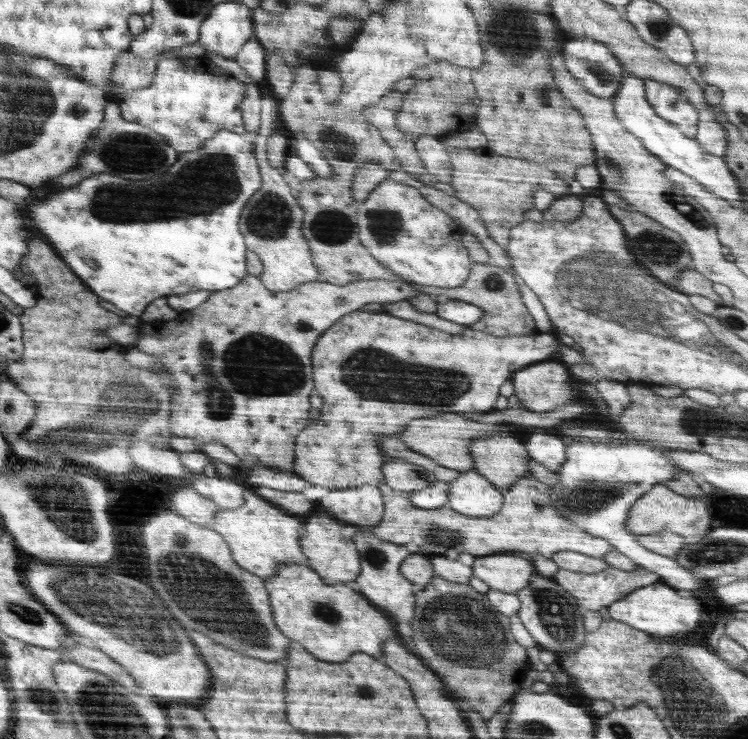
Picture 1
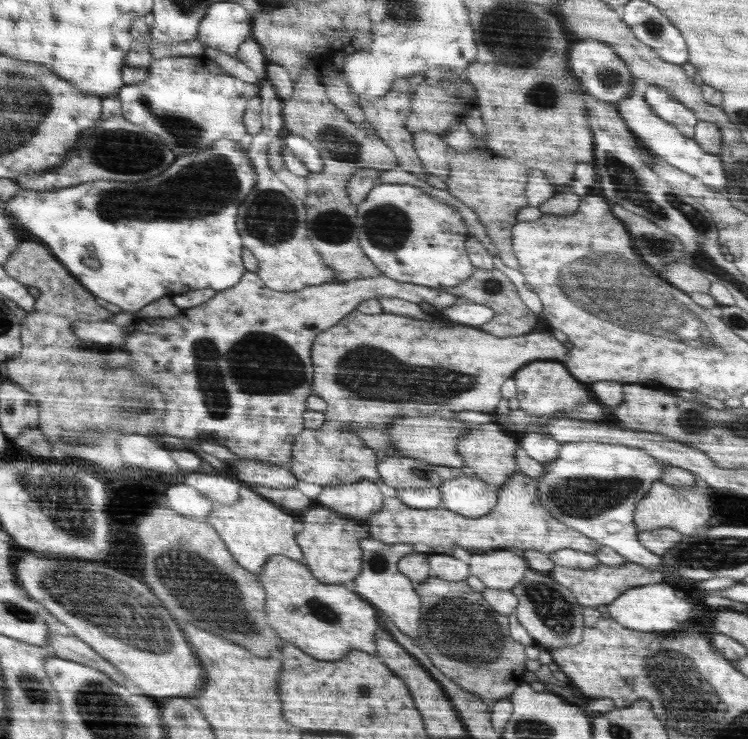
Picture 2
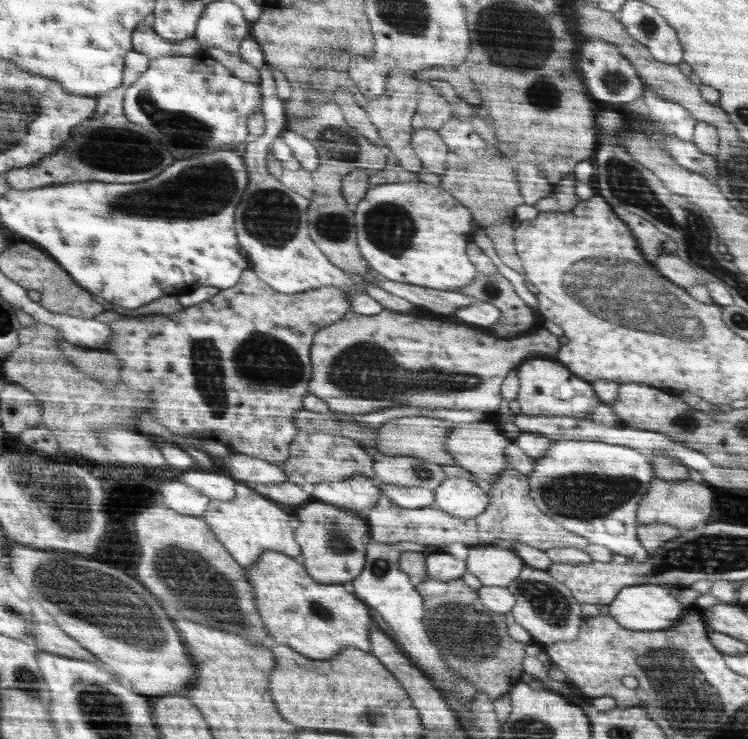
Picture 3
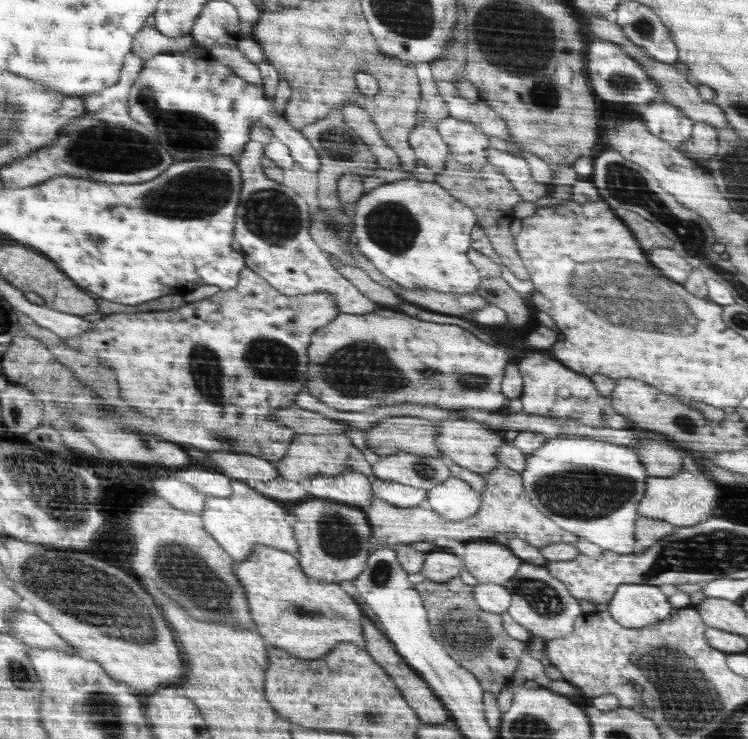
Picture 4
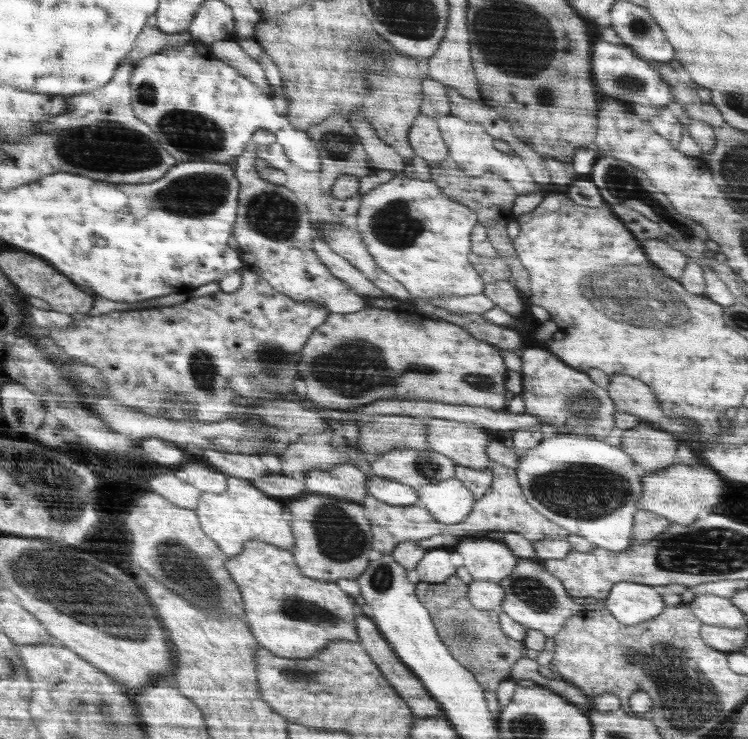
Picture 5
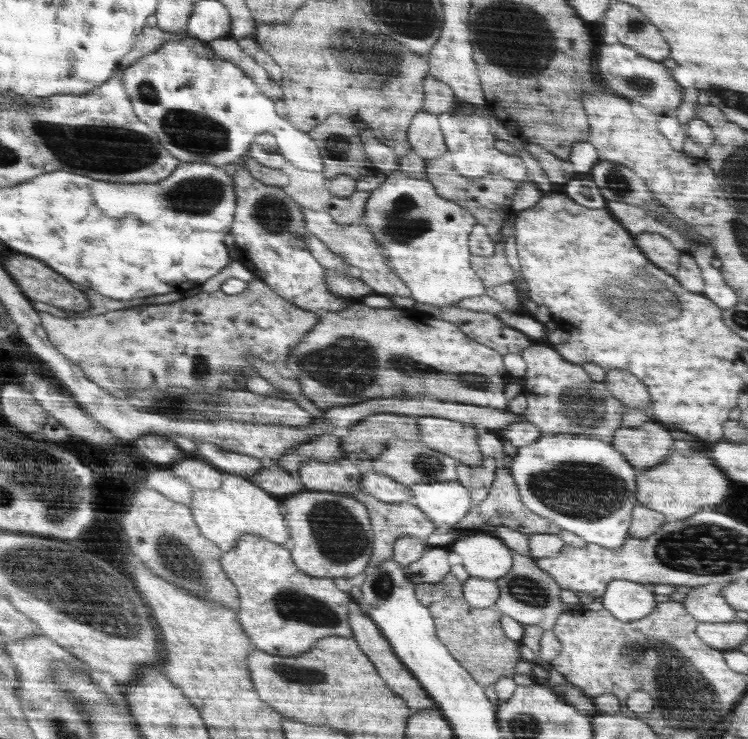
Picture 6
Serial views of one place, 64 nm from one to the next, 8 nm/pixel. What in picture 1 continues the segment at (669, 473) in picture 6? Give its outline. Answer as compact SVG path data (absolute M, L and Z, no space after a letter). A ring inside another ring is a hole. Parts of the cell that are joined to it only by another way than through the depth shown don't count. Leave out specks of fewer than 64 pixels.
M664 483L655 484L629 510L627 527L629 531L640 536L658 531L670 531L680 536L698 538L708 532L708 508L700 497L682 496L669 489Z

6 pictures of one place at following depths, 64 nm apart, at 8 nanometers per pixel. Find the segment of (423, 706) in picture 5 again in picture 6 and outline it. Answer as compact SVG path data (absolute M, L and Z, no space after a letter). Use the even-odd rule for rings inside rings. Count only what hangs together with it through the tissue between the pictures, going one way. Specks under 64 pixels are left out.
M361 610L360 612L351 612L351 628L354 640L358 642L358 645L370 658L372 665L378 669L378 673L386 682L388 688L392 689L392 692L398 694L407 702L408 706L414 711L436 708L435 701L426 693L423 689L420 681L415 675L399 660L395 651L391 648L390 642L383 636L379 625L372 620L366 613Z

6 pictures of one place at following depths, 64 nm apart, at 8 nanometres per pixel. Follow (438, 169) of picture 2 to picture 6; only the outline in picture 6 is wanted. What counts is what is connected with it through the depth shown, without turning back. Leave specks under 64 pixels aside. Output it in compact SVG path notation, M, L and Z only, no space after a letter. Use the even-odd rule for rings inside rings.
M420 110L411 120L407 140L412 150L426 161L447 156L446 138L435 114Z

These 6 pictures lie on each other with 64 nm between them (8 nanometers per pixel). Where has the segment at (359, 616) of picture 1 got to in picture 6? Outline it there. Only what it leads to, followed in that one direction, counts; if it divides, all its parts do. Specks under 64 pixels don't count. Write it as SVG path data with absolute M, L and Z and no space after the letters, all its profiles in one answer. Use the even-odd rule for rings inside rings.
M242 535L239 536L238 544L235 547L232 547L229 551L223 551L222 567L223 571L227 573L227 576L235 583L235 587L239 589L239 609L236 612L236 616L238 616L240 626L244 629L244 633L251 638L251 643L254 644L254 648L272 653L274 656L300 656L306 651L310 651L311 646L314 646L316 641L330 636L354 639L352 628L351 626L348 626L348 602L350 602L350 596L348 596L346 592L338 590L338 588L334 586L332 579L313 577L308 573L304 573L294 563L294 558L291 556L289 547L276 544L274 541L265 539L261 536Z

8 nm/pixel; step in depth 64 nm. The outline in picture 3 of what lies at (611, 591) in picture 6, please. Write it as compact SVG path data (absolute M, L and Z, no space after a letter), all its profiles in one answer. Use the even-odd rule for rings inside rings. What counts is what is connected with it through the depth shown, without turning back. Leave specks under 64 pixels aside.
M636 585L624 587L618 595L615 596L614 602L606 606L605 610L611 617L623 625L623 628L631 630L664 630L670 628L679 621L679 618L690 612L692 606L682 605L676 600L676 595L671 595L662 588L662 585Z

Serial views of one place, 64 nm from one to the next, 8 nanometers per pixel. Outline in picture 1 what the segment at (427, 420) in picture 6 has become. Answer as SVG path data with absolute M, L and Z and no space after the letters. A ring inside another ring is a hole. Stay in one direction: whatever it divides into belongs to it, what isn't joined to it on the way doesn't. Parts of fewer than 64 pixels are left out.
M496 434L492 438L476 438L469 444L469 448L471 448L473 464L475 464L473 470L487 477L500 490L511 487L519 481L520 477L526 477L529 474L527 462L532 458L528 454L526 444L513 436Z

